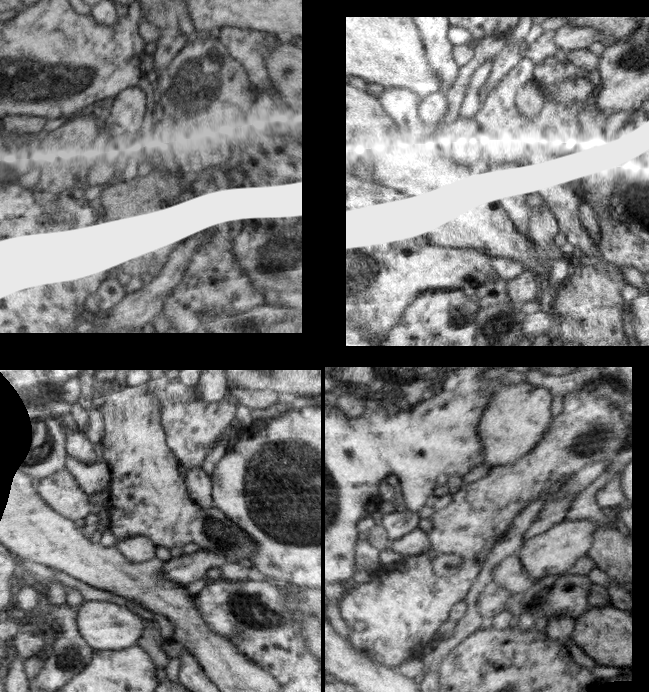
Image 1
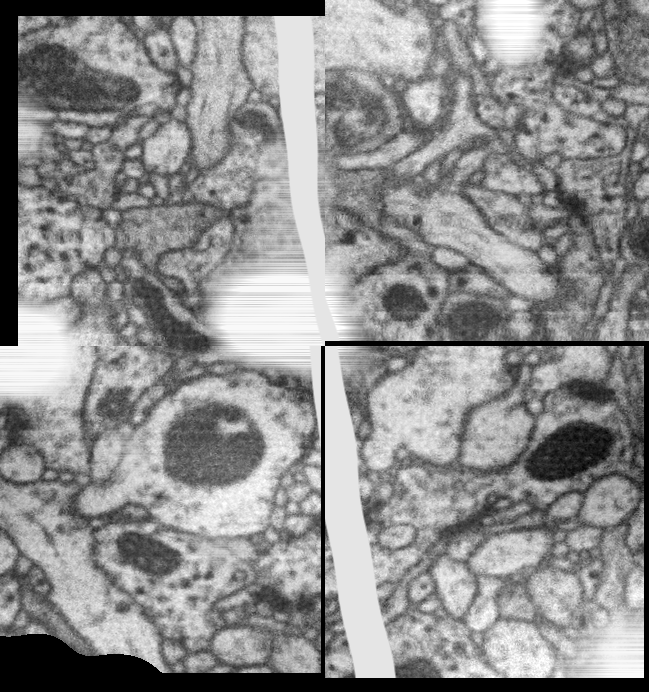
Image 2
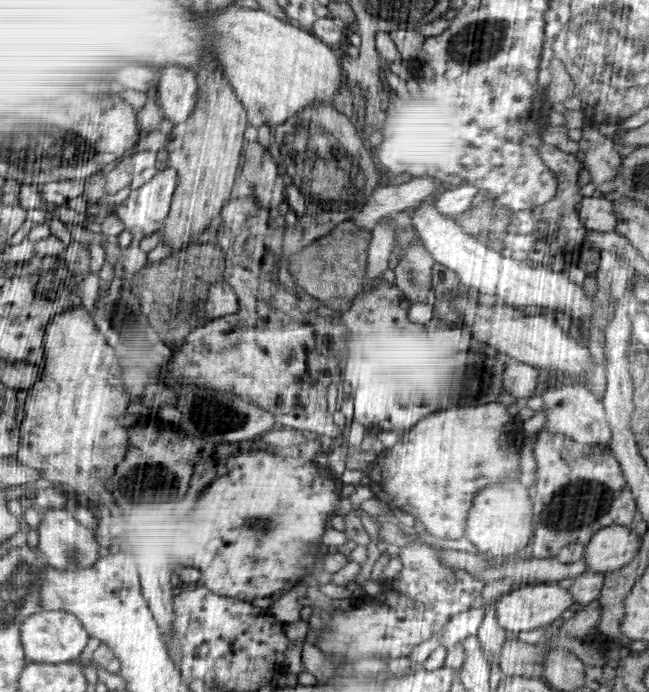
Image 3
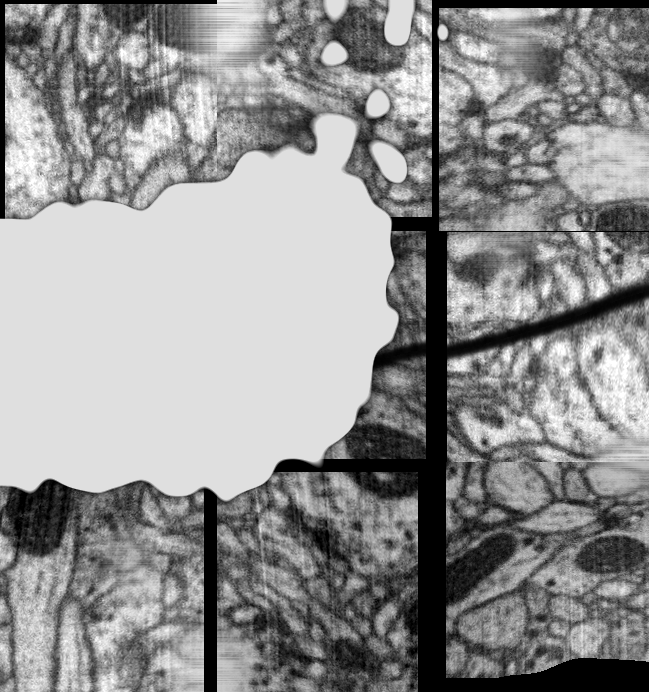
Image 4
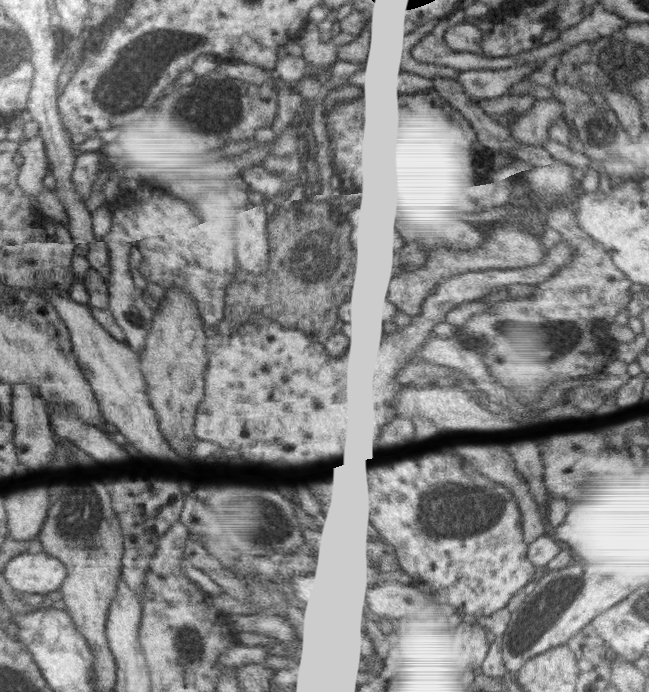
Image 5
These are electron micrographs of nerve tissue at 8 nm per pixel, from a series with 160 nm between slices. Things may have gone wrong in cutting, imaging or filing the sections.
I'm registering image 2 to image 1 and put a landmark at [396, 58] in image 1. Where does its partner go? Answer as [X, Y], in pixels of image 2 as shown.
[420, 71]

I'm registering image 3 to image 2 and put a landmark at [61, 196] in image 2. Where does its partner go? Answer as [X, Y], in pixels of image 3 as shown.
[44, 257]

